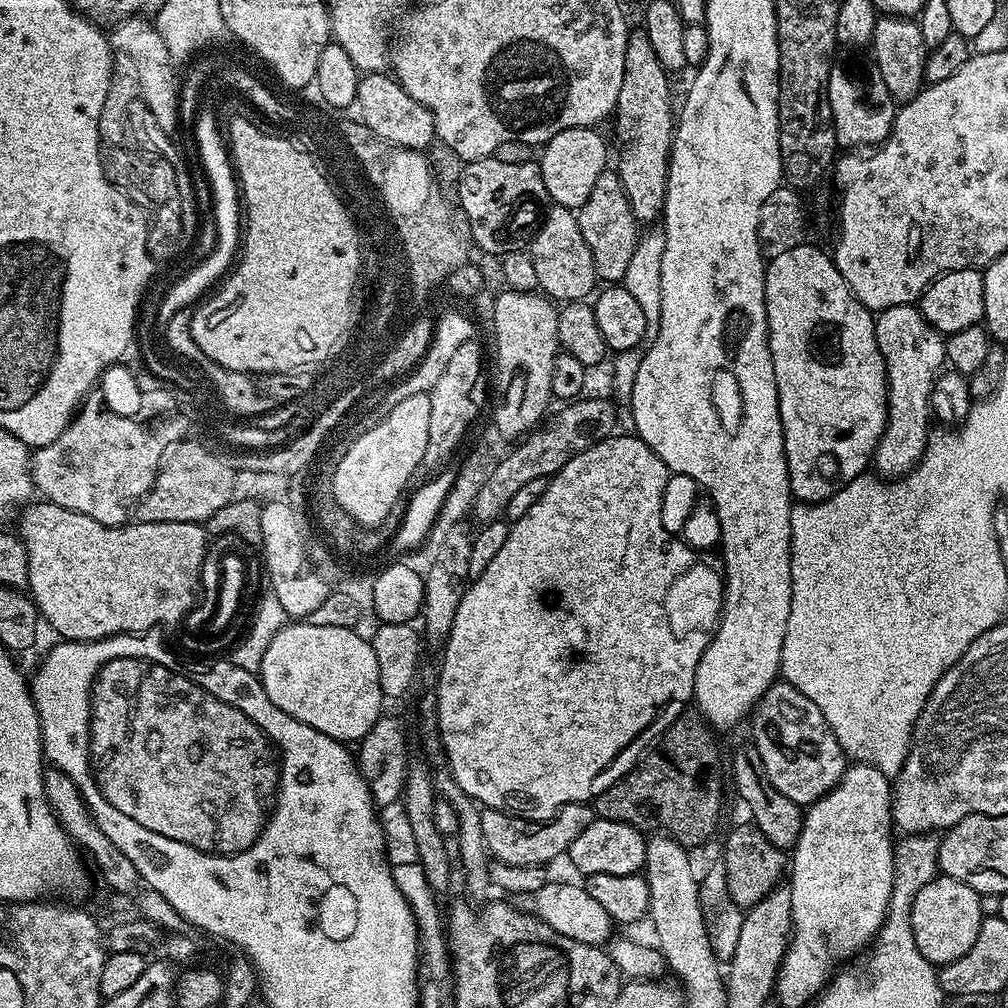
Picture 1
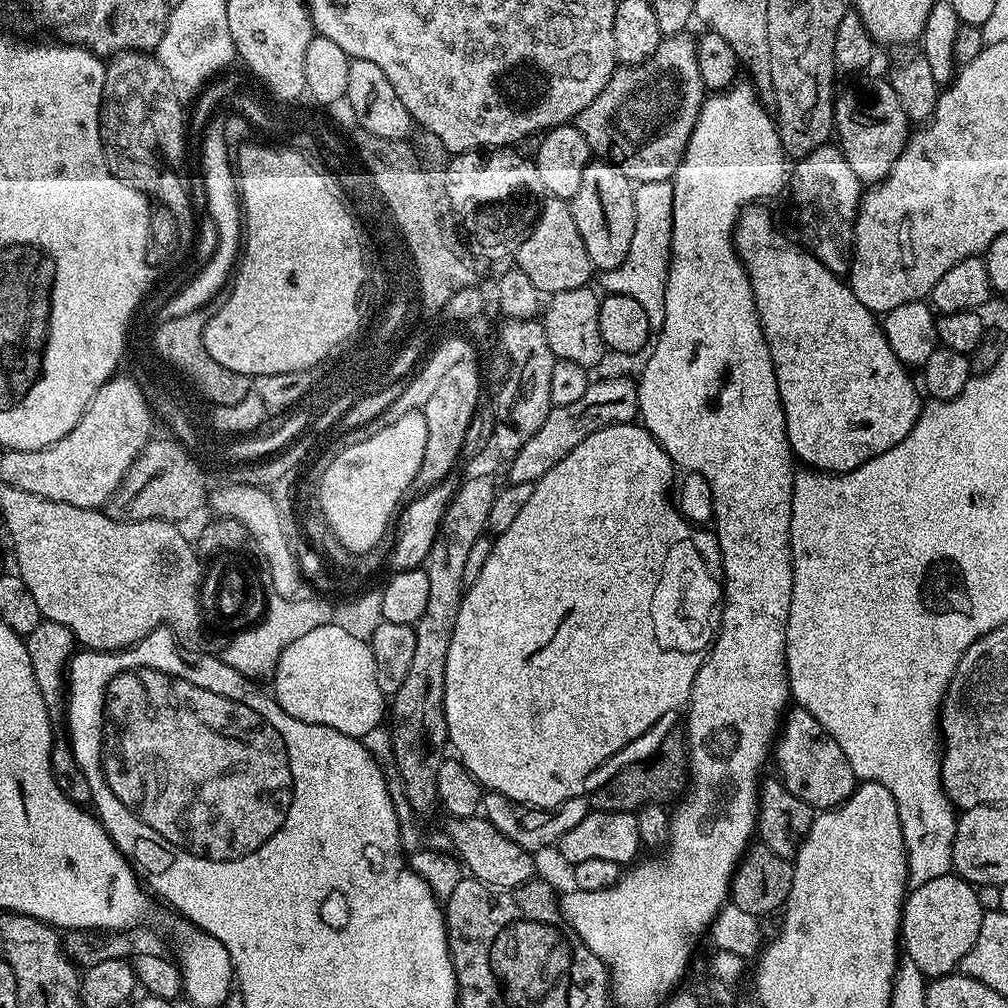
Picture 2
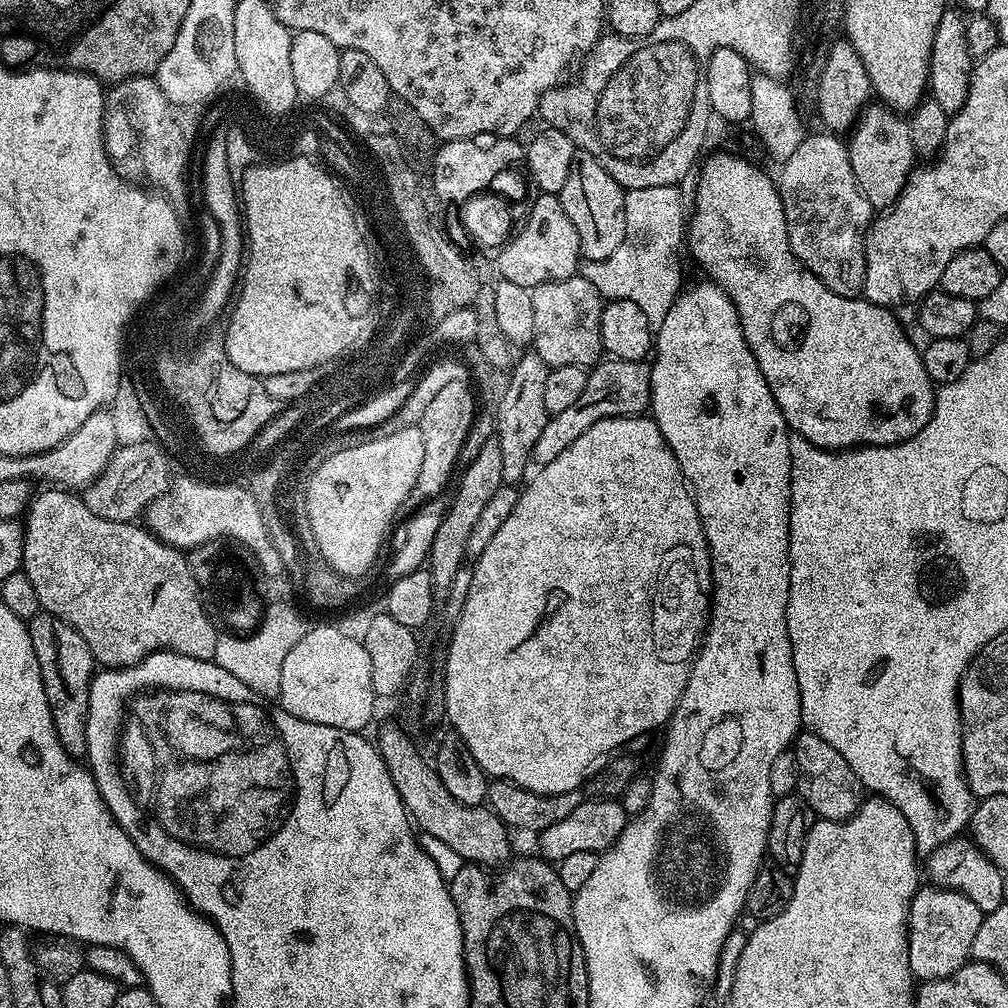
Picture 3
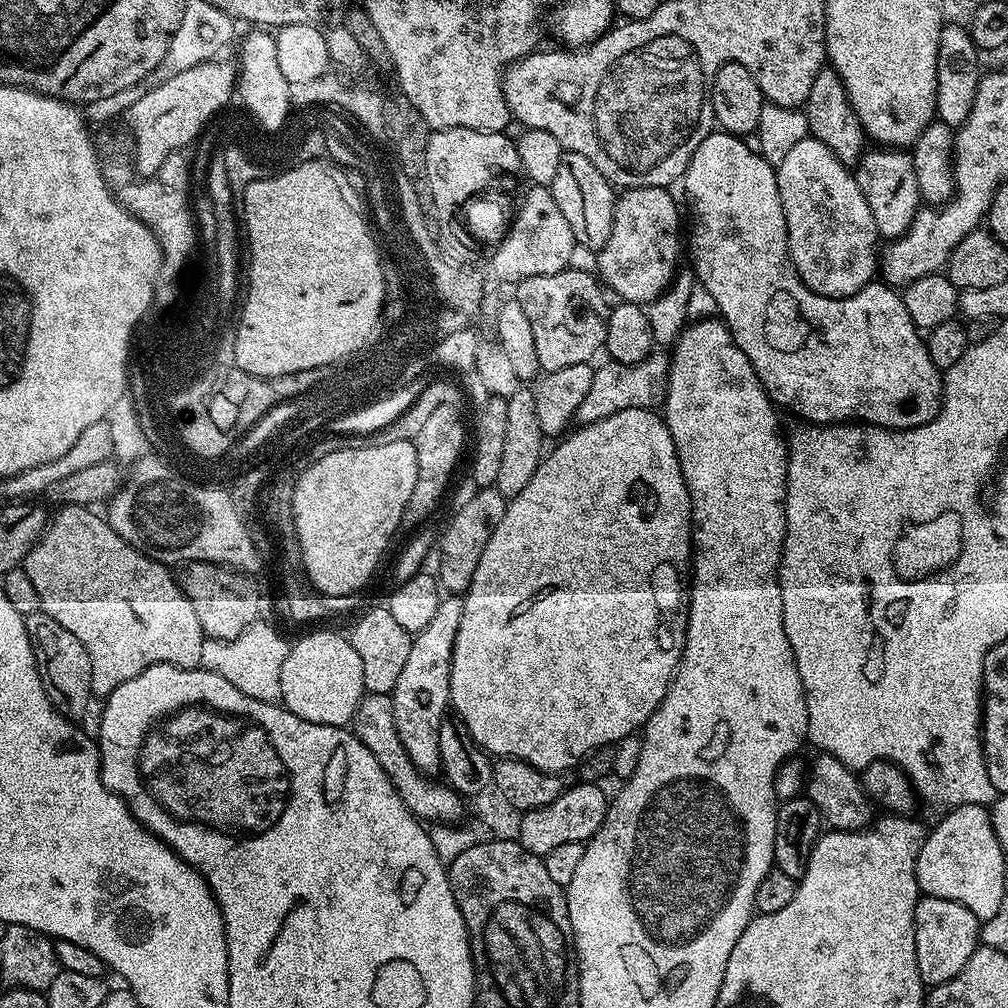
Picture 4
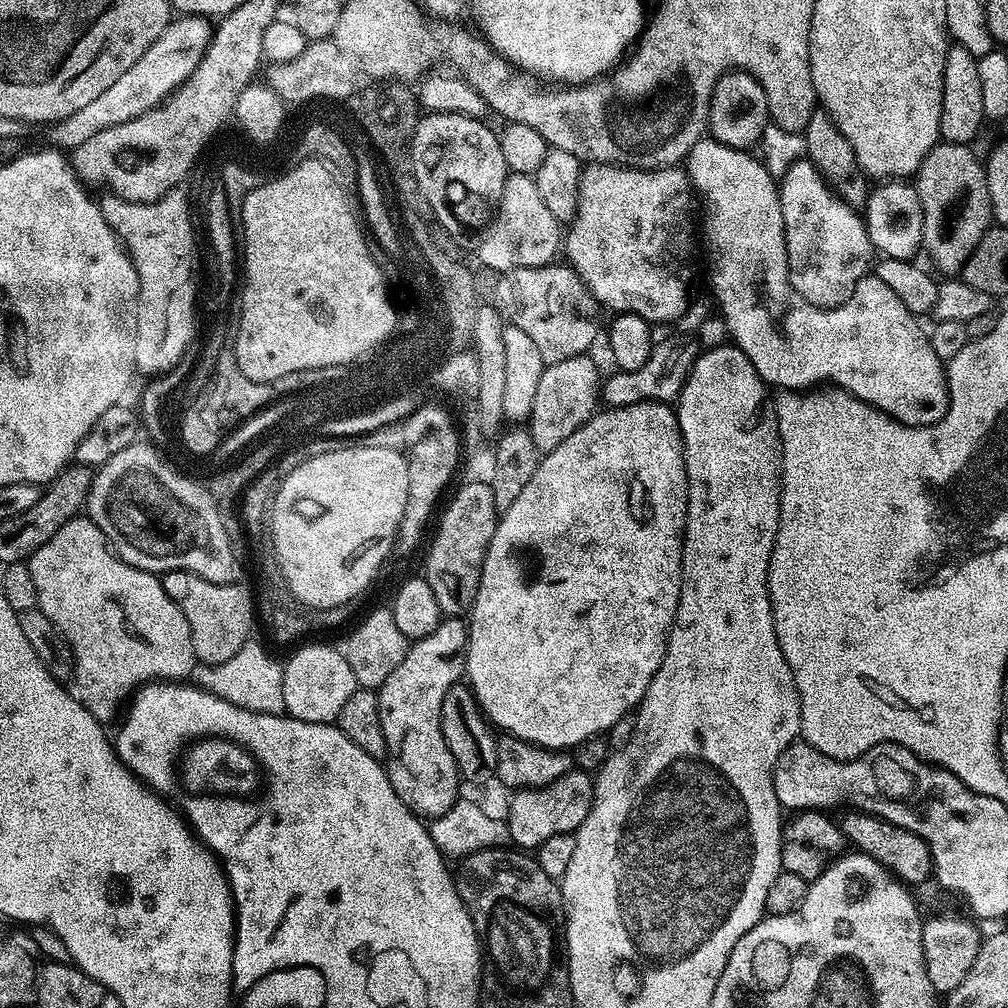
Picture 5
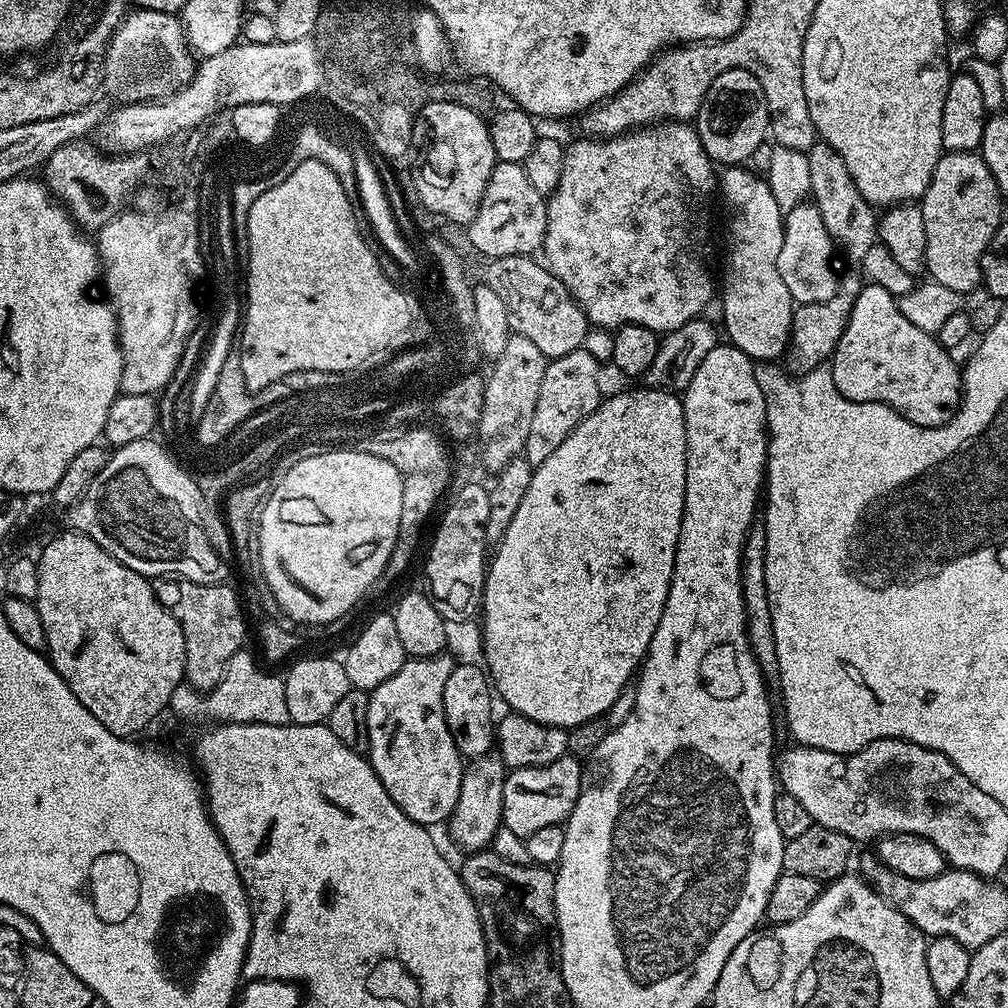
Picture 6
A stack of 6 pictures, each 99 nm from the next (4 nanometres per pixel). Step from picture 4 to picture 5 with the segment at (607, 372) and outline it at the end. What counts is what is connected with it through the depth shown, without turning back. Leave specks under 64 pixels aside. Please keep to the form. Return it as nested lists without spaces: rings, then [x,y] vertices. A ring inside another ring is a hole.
[[[683,335],[672,336],[669,340],[653,343],[648,361],[639,370],[633,372],[613,371],[613,376],[603,381],[602,400],[609,408],[621,408],[638,402],[656,400],[659,404],[672,404],[684,389],[686,378],[698,355],[698,347],[692,338]],[[688,339],[688,340],[683,340]]]

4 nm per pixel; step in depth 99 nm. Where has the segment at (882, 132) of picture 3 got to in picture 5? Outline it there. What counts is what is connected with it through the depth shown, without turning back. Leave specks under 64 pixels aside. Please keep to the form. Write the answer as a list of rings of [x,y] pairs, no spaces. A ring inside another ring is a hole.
[[[888,178],[877,184],[869,191],[862,209],[872,246],[881,257],[912,260],[924,247],[924,211],[916,185],[904,178]]]

